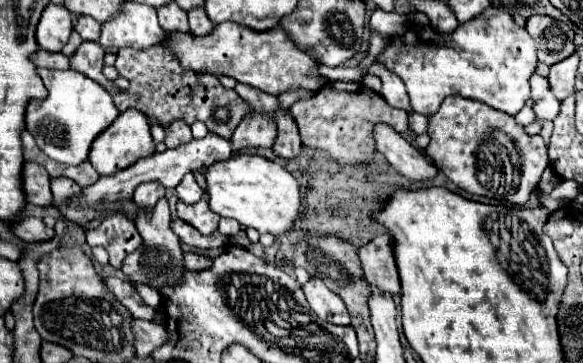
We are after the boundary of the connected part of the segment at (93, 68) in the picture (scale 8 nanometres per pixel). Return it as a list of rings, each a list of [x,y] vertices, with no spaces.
[[[82,42],[80,48],[72,56],[68,56],[70,68],[74,68],[74,70],[86,74],[88,78],[100,82],[106,88],[106,92],[110,96],[114,96],[114,94],[118,94],[118,86],[114,80],[108,80],[102,74],[102,66],[104,66],[102,58],[104,58],[104,48],[98,42]]]

